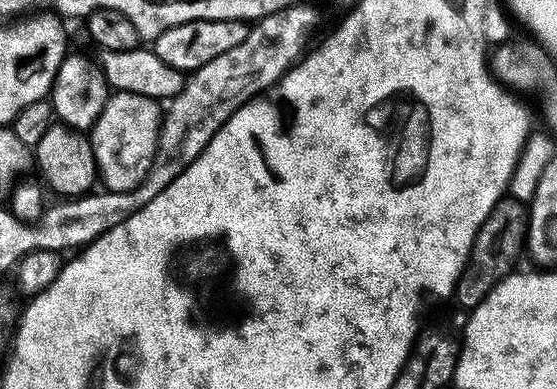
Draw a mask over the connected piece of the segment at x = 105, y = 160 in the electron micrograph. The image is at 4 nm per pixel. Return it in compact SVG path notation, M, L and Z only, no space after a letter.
M113 91L91 128L100 182L110 191L131 191L140 186L158 158L162 134L163 107L158 100L131 91Z

